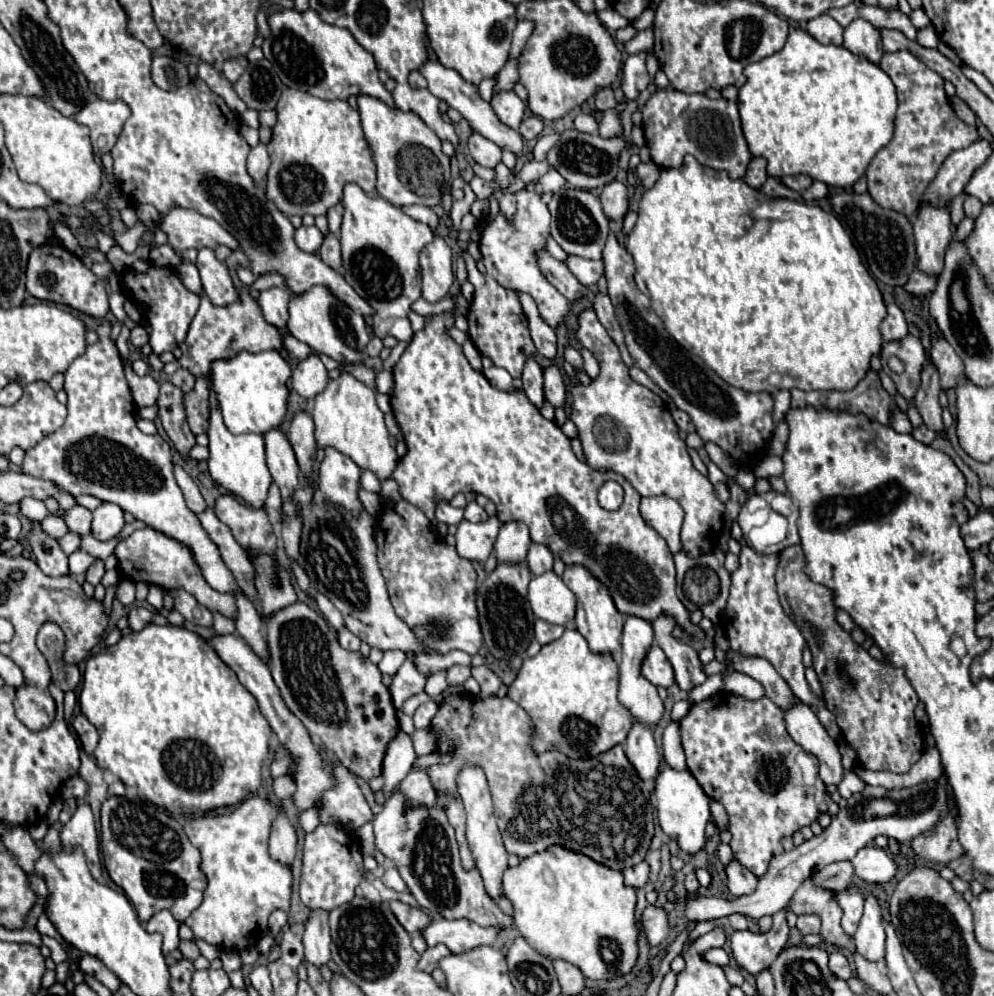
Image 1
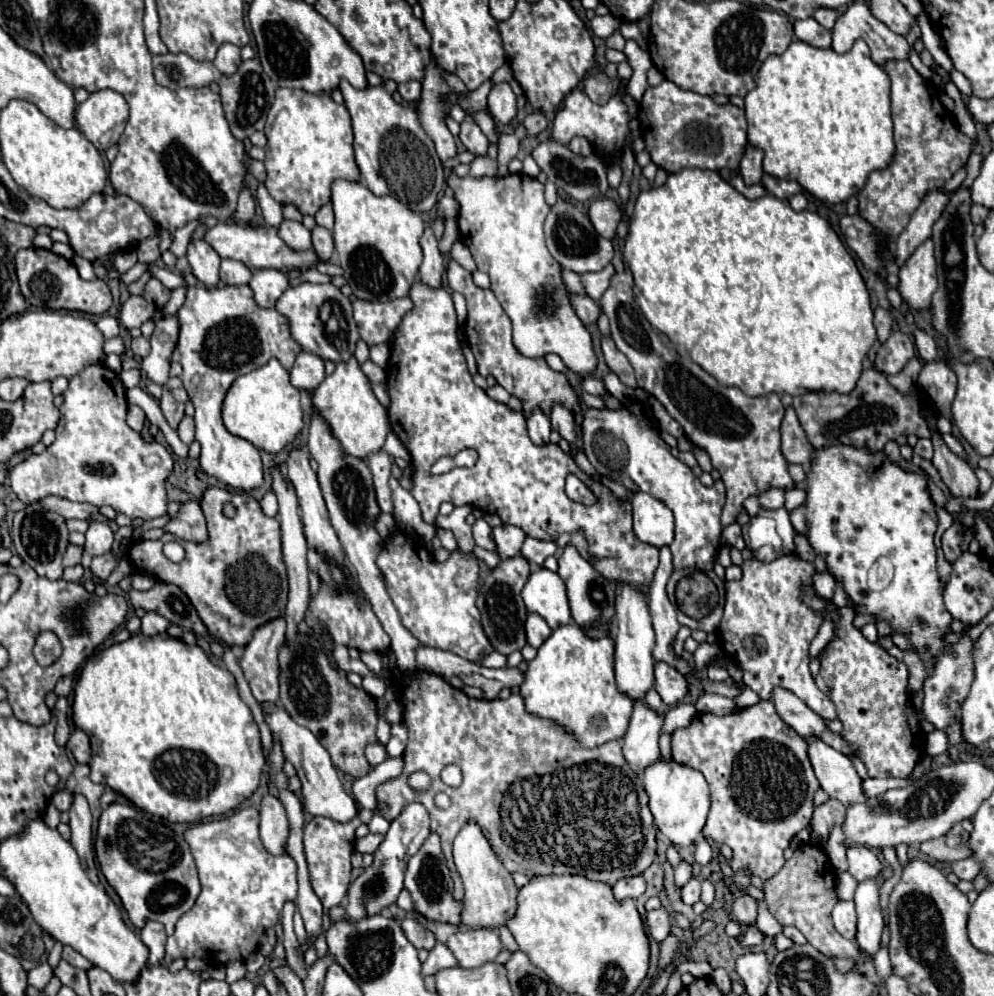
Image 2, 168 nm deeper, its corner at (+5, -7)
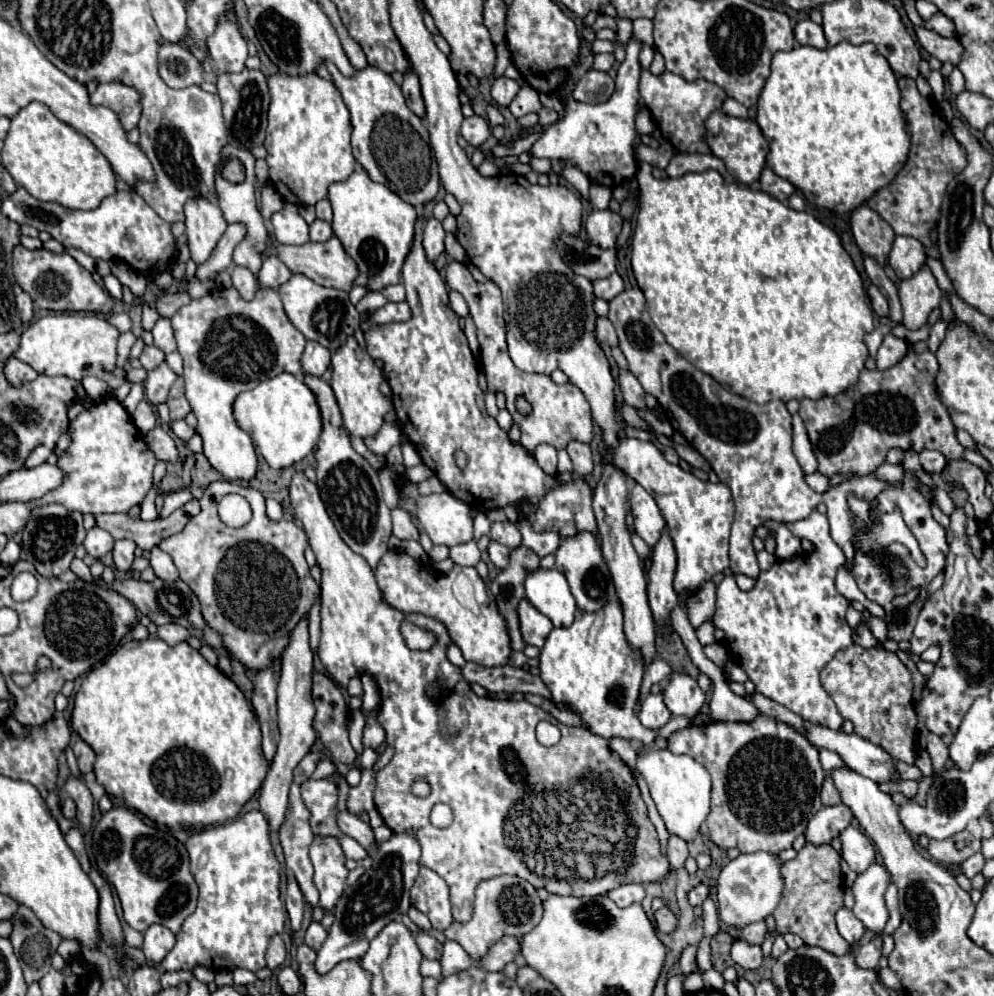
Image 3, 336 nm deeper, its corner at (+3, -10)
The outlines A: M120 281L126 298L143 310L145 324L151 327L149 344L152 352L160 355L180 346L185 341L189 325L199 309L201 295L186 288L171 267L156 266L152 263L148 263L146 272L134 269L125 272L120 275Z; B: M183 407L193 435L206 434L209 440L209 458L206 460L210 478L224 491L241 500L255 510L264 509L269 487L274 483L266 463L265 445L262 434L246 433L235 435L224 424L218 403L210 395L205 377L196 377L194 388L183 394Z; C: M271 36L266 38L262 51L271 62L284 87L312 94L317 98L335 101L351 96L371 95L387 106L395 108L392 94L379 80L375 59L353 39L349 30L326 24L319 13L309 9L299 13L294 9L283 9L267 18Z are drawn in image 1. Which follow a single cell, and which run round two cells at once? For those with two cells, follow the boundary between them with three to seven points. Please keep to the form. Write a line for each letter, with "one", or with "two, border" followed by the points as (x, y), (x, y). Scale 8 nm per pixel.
A: one
B: two, border (212, 399), (209, 402), (210, 410), (207, 432)
C: one

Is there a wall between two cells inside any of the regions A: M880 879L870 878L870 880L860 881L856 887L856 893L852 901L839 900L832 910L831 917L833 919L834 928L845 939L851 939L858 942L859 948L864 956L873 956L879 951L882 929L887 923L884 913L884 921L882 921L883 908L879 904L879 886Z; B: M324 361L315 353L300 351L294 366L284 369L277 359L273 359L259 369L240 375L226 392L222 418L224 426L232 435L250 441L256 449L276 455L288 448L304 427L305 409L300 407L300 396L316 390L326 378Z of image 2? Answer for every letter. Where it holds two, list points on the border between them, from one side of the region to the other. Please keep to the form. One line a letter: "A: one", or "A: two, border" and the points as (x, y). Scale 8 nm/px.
A: two, border (853, 900), (856, 914), (855, 939)
B: two, border (289, 370), (289, 380), (302, 394)

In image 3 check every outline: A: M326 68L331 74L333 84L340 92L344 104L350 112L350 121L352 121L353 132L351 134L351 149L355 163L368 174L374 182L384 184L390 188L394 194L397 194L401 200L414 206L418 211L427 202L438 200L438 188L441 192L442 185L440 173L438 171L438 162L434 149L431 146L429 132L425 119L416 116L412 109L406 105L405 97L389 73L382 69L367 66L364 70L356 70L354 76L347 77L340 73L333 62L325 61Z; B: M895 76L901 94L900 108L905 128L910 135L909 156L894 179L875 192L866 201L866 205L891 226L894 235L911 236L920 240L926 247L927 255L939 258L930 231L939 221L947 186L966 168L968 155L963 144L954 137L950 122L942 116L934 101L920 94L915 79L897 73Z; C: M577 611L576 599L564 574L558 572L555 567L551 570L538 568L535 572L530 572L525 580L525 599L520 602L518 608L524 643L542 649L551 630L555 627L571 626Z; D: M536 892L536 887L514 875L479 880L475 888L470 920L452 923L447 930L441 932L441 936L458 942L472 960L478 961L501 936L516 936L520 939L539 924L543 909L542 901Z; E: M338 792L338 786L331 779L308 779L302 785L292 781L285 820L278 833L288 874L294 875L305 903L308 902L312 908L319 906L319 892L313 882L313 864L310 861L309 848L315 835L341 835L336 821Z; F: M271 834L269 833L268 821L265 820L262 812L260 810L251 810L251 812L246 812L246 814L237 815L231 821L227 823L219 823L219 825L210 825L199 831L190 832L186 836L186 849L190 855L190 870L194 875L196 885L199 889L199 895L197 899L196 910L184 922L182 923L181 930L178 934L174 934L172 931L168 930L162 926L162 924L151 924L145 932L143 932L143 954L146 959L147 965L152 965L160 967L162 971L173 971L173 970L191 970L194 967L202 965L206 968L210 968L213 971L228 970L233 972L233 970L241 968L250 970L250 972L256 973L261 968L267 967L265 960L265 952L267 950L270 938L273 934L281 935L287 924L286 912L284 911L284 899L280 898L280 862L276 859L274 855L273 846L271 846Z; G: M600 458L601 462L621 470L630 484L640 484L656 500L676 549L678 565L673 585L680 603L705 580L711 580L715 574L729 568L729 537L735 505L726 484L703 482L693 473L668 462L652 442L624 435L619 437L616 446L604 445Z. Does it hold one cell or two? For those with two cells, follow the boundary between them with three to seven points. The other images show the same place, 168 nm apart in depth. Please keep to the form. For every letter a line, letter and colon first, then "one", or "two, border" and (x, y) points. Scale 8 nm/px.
A: one
B: one
C: two, border (525, 599), (543, 613), (554, 627)
D: one
E: two, border (301, 785), (300, 796), (309, 812), (309, 826), (315, 834)
F: two, border (175, 934), (174, 945), (163, 957), (160, 966)
G: one

